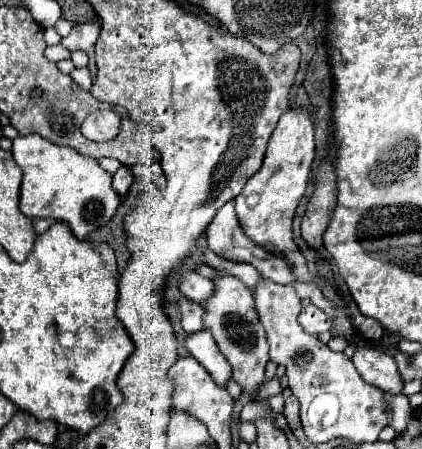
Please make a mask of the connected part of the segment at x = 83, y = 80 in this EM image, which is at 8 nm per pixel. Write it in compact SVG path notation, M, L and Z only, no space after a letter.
M75 68L71 74L71 79L83 89L83 91L89 91L91 89L91 75L89 75L89 69L77 69Z

